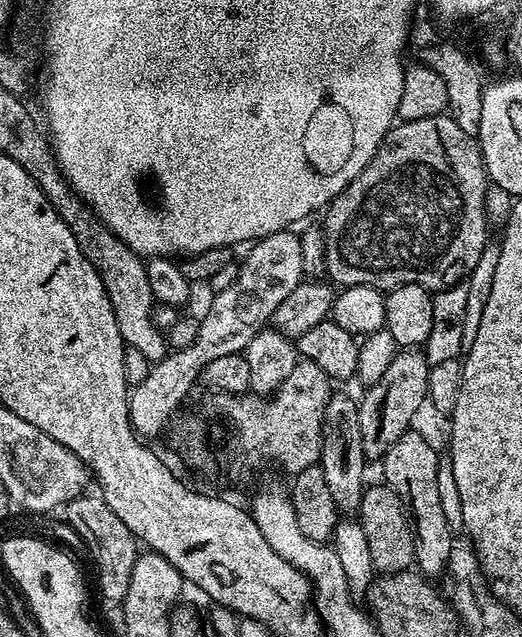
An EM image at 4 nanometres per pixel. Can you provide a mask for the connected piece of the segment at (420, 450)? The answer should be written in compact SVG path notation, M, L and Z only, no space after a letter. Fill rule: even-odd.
M410 429L382 456L384 463L383 482L402 501L412 524L416 537L415 566L421 575L436 577L444 571L448 558L452 555L452 535L454 528L446 521L446 513L442 513L442 500L438 498L438 469L441 456L436 455L432 443L424 435L419 435L416 429Z

